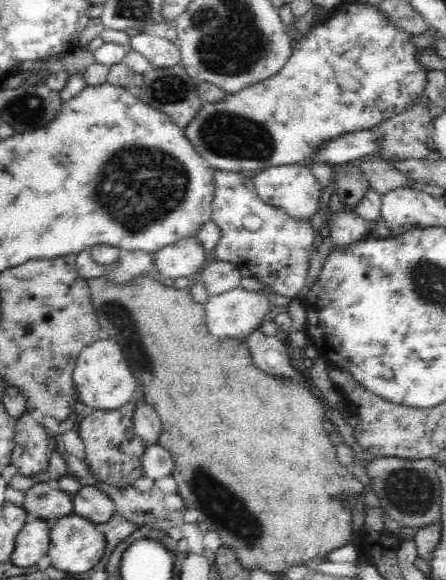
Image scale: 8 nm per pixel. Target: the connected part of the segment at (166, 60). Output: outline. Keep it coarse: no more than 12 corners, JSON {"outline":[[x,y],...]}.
{"outline":[[137,33],[128,49],[158,70],[181,62],[176,43],[166,37]]}

